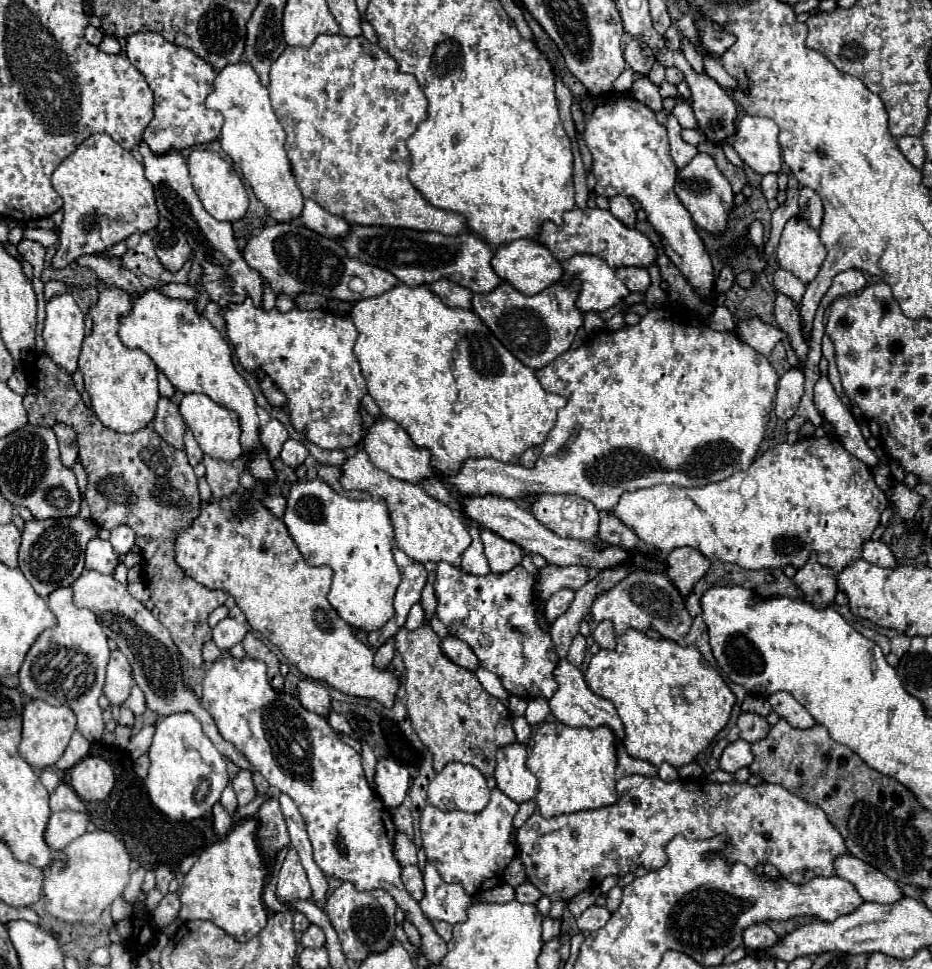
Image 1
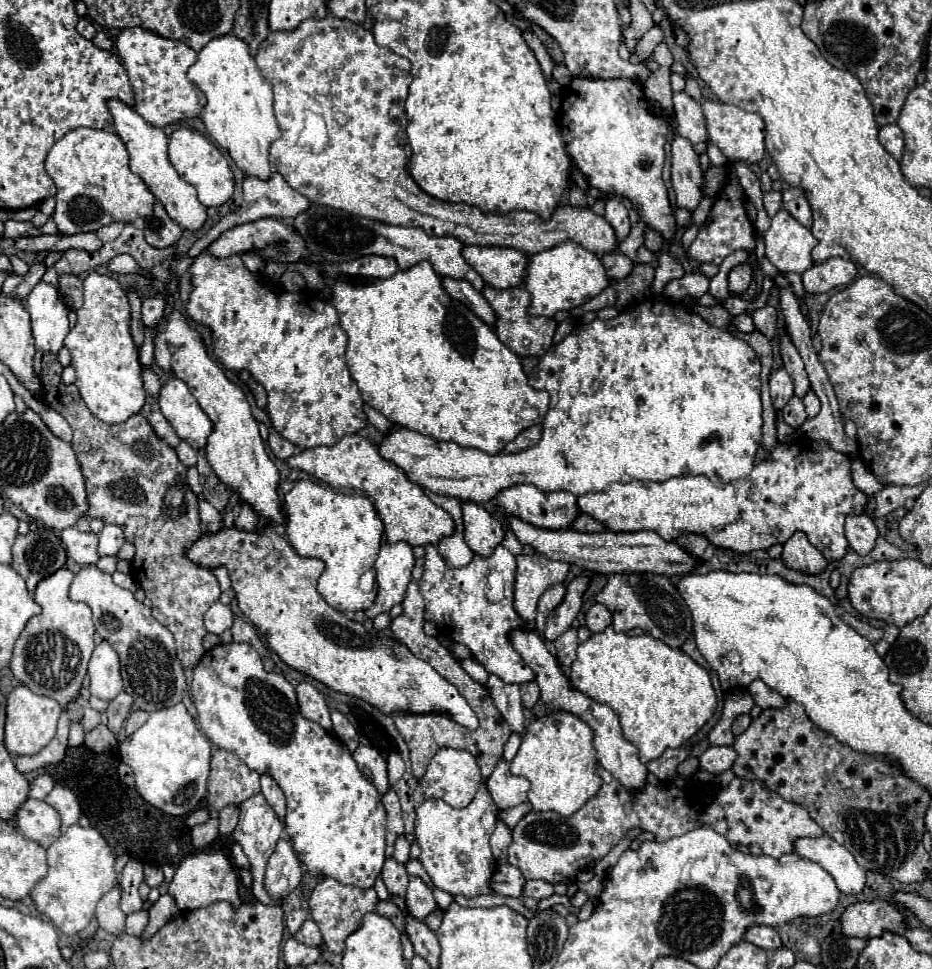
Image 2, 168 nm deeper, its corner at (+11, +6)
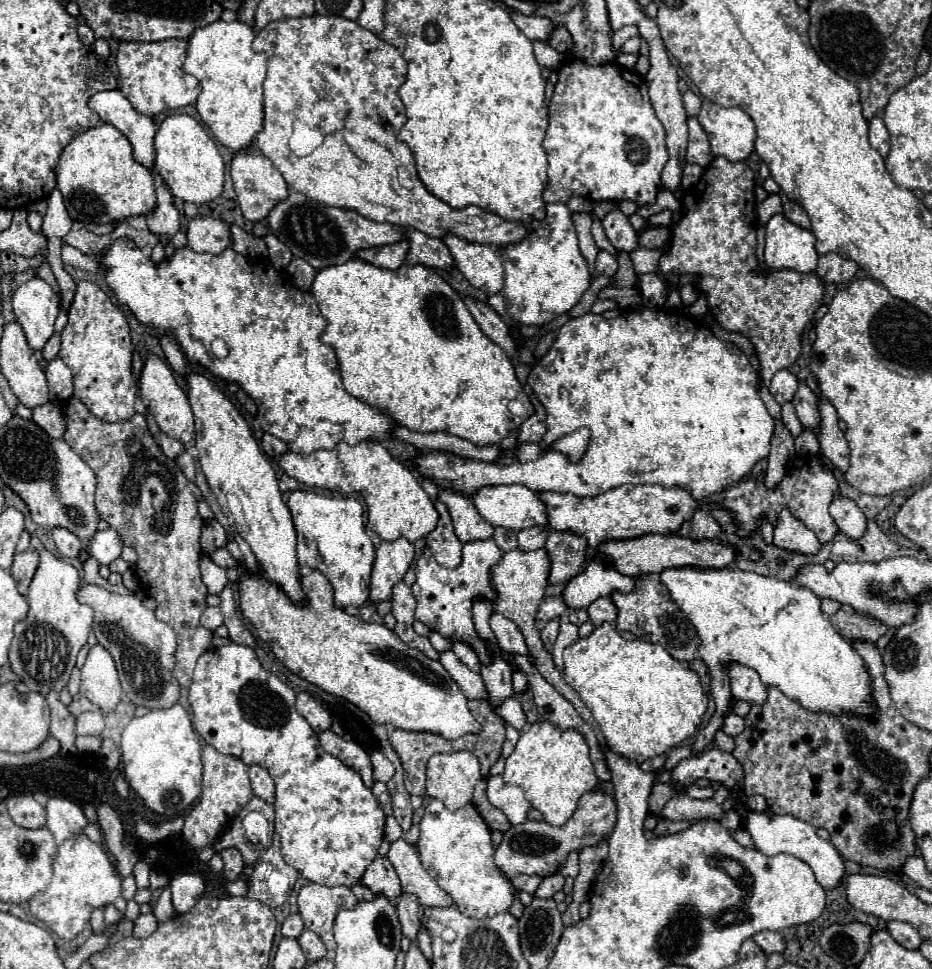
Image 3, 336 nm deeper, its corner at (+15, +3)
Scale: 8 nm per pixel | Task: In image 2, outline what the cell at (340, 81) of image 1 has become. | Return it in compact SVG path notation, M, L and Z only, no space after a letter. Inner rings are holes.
M324 17L324 19L306 19L292 31L270 31L268 37L260 43L256 53L256 65L262 75L272 83L274 89L274 115L282 131L280 139L270 145L270 165L278 171L284 181L308 197L312 203L328 205L332 209L342 209L346 213L406 227L422 227L428 235L450 235L462 241L464 245L498 245L512 247L522 253L540 253L560 245L570 239L582 245L584 249L602 257L616 249L614 229L606 223L604 217L596 215L592 209L560 205L552 219L544 221L530 211L510 211L510 213L484 213L478 207L466 203L446 203L428 193L424 193L418 183L408 173L408 159L412 149L408 145L406 127L408 119L404 115L404 101L408 97L408 85L412 81L410 61L396 55L388 47L380 47L374 41L374 35L364 25L358 25L348 19ZM302 111L314 111L324 115L328 127L328 145L320 153L312 153L308 147L298 147L296 141L304 129Z

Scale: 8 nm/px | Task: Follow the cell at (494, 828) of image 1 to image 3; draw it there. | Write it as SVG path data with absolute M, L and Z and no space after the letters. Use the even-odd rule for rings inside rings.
M430 800L420 820L418 854L424 870L448 892L464 916L488 918L510 910L514 888L494 864L494 848L490 844L490 828L478 810L468 804L450 812L440 800Z

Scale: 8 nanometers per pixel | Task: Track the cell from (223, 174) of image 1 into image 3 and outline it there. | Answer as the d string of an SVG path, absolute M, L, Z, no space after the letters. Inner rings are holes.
M188 114L168 116L154 138L156 146L156 170L168 184L174 198L192 204L206 204L216 200L224 188L224 162L210 140L206 130Z

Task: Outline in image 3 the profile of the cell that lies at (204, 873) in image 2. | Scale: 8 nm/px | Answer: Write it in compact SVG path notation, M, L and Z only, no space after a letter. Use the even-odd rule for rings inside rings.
M186 872L178 874L170 880L170 890L172 890L172 904L178 914L190 912L194 908L194 902L202 898L206 888L206 880L200 872Z

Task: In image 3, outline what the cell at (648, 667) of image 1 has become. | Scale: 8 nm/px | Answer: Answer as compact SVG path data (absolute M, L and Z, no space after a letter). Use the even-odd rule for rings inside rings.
M602 624L588 638L580 638L564 650L564 680L580 694L582 702L600 724L610 748L638 764L664 754L668 748L692 736L708 708L708 696L702 692L700 678L692 668L684 668L682 662L674 660L660 644L622 638L610 624Z

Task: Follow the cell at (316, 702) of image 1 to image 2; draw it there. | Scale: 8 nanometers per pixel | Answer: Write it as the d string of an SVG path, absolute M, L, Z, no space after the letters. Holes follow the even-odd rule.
M302 681L296 687L296 693L298 693L300 713L304 717L308 717L310 721L316 721L320 727L324 727L330 733L332 731L332 721L330 721L330 711L326 707L324 697L308 681Z

